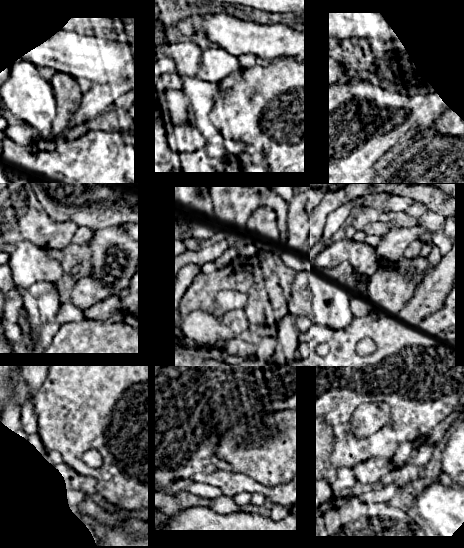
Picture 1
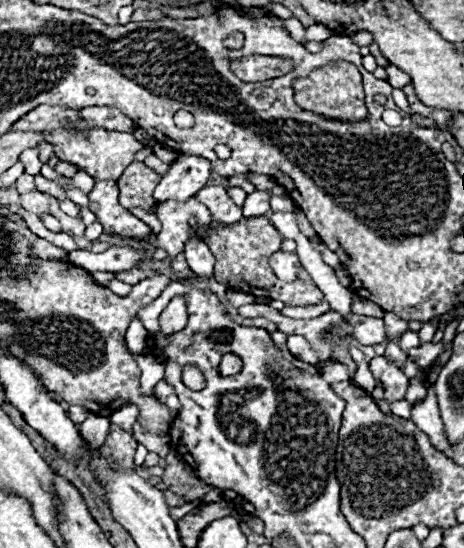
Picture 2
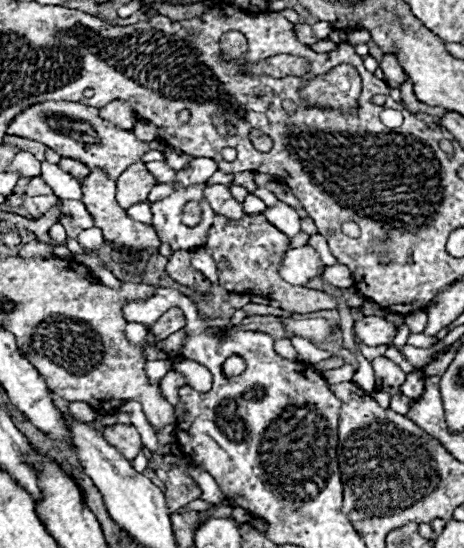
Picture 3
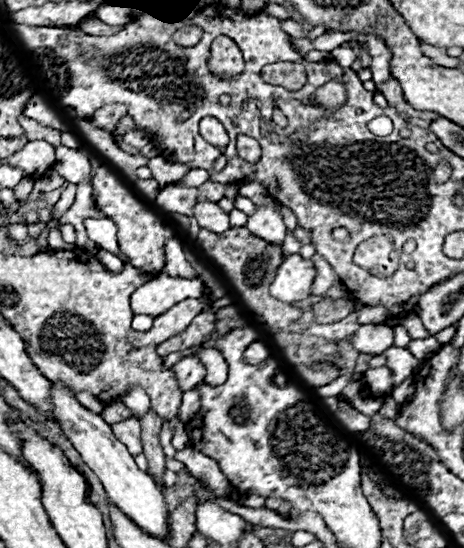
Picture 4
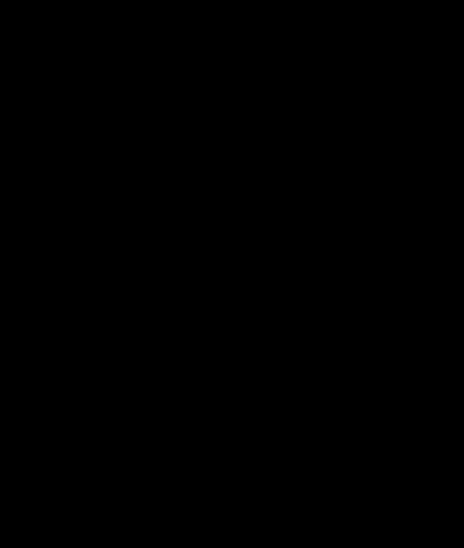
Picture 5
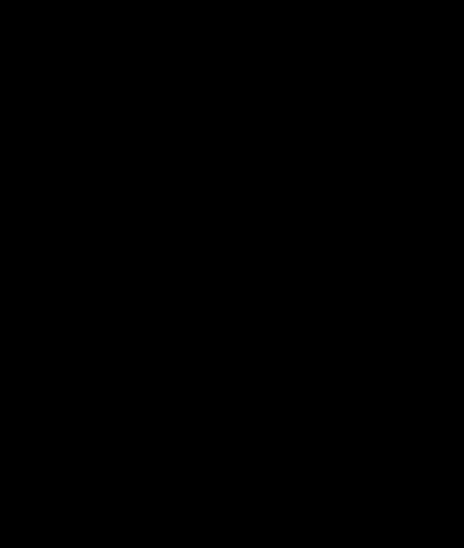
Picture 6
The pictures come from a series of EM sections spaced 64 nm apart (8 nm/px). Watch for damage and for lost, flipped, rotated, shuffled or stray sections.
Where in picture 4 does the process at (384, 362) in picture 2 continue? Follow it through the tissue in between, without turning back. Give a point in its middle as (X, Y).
(379, 380)

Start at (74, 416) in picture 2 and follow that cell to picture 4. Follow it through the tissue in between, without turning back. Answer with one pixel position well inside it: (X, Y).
(88, 400)

